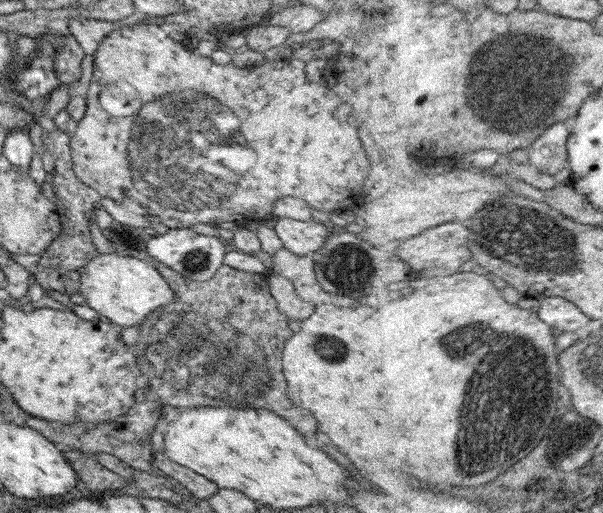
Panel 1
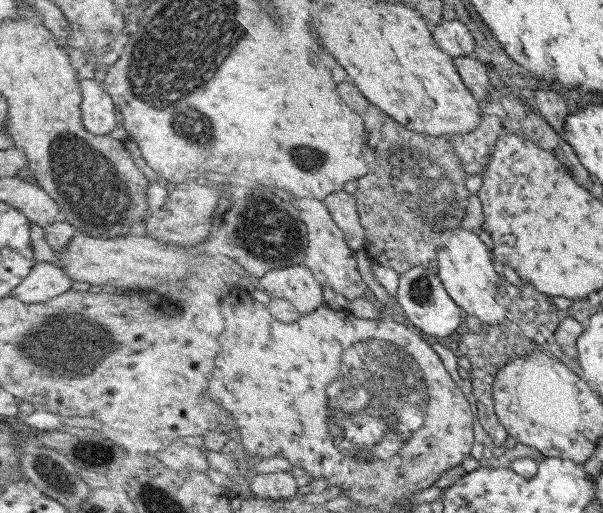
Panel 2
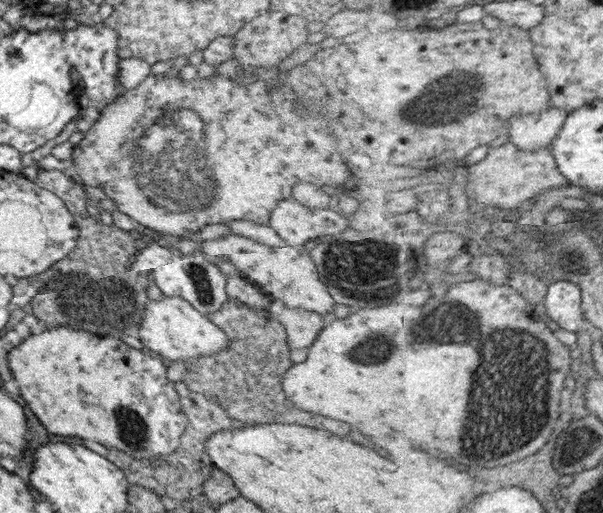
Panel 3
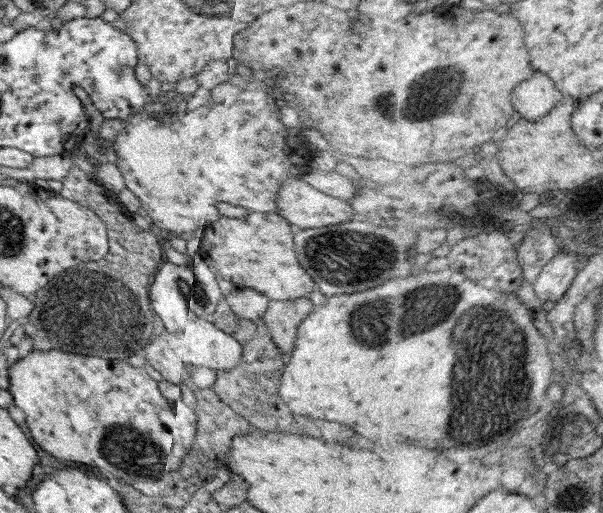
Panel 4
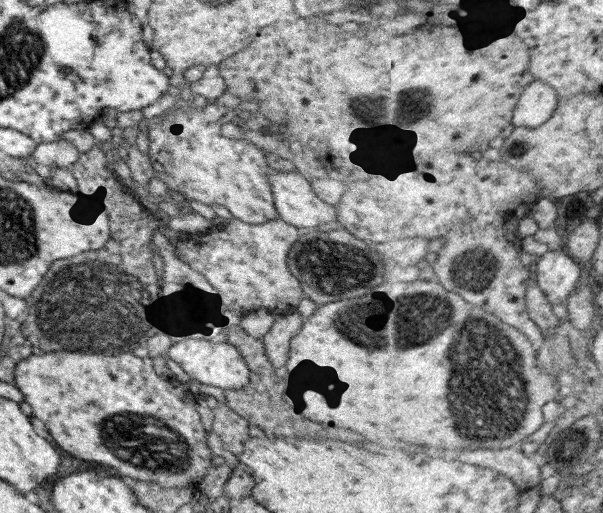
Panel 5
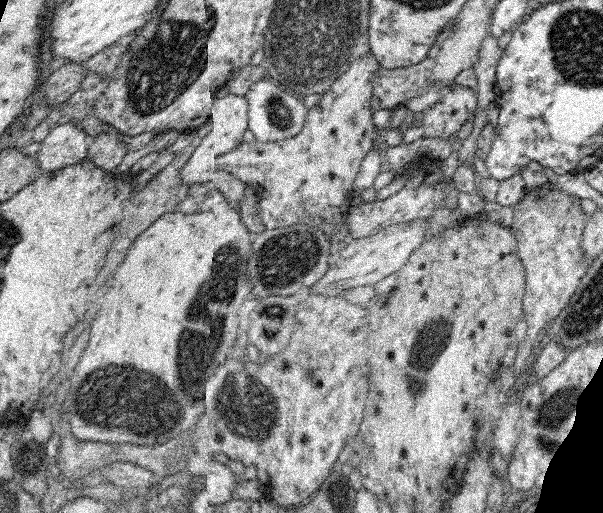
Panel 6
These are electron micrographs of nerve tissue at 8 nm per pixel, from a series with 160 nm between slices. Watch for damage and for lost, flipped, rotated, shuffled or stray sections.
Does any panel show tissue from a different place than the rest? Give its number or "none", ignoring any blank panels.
none

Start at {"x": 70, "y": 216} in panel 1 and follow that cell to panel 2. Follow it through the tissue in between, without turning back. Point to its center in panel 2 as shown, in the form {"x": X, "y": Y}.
{"x": 519, "y": 309}

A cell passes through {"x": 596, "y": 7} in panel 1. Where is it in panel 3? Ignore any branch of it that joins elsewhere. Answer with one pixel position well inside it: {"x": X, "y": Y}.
{"x": 522, "y": 13}

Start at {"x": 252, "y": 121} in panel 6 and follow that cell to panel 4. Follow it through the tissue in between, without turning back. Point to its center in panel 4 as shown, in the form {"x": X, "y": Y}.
{"x": 178, "y": 296}

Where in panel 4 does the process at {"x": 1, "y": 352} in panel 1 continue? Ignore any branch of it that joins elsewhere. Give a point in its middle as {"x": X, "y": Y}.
{"x": 105, "y": 414}

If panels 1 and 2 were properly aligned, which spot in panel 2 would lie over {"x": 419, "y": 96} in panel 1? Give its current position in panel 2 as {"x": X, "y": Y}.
{"x": 147, "y": 361}

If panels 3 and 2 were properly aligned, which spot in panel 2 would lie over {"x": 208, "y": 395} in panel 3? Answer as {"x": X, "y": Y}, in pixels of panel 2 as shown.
{"x": 439, "y": 162}

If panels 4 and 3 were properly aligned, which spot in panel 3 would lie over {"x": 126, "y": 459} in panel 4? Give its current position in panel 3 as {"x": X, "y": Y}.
{"x": 135, "y": 441}

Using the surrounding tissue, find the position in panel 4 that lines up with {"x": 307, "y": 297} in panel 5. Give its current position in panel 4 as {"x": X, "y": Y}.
{"x": 311, "y": 288}

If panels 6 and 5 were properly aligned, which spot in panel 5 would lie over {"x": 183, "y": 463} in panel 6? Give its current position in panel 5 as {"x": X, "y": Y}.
{"x": 522, "y": 307}

